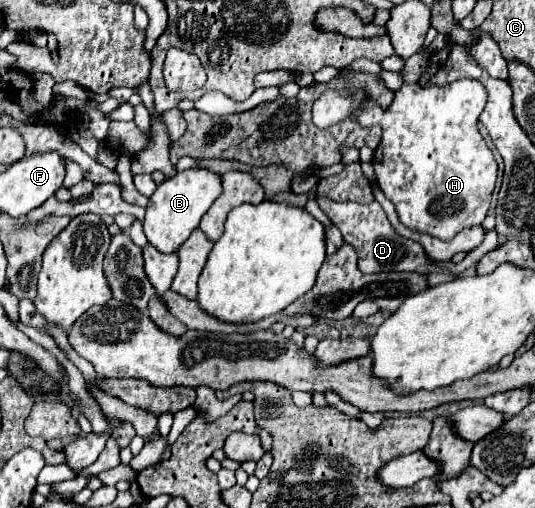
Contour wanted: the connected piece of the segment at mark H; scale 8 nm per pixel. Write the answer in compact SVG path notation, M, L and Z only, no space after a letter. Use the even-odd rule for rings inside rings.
M455 79L447 85L429 85L429 87L407 83L395 93L389 109L382 110L375 103L371 101L366 103L364 100L366 100L364 91L355 93L327 91L313 107L313 123L317 127L329 127L352 114L361 126L376 124L381 126L383 137L373 155L375 179L385 197L395 205L399 221L409 229L439 237L443 241L453 239L465 227L481 225L483 219L487 217L497 177L495 157L477 129L479 115L487 103L485 87L475 79Z

